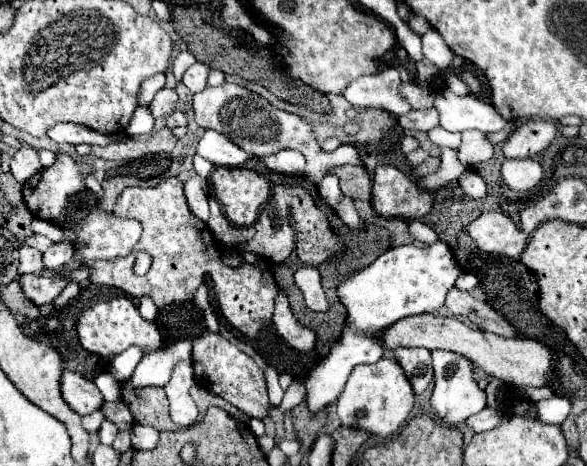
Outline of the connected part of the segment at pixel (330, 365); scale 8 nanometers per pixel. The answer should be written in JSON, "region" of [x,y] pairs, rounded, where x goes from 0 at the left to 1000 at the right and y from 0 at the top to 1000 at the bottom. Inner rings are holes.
{"region":[[[739,519],[719,536],[695,524],[658,536],[630,571],[576,609],[576,639],[593,665],[593,700],[562,760],[521,811],[521,867],[532,884],[572,863],[583,845],[593,803],[610,781],[634,781],[654,764],[651,712],[678,687],[705,674],[743,670],[760,627],[784,592],[784,575],[756,519]]]}

